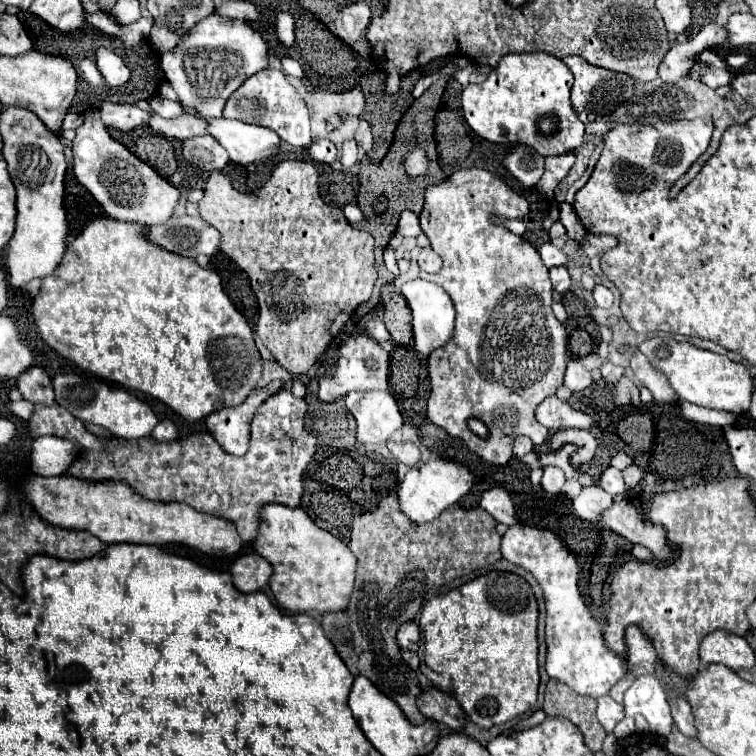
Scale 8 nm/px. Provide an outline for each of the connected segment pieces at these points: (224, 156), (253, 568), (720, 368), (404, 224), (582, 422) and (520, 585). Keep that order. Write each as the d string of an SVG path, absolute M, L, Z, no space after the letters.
M198 135L182 141L182 155L186 161L206 171L222 169L230 161L226 149L210 135Z
M246 553L232 563L230 575L238 591L252 593L266 587L272 575L272 565L266 559L258 557L258 553Z
M650 337L646 339L644 343L640 343L638 347L660 371L664 371L672 383L672 387L676 389L678 397L684 399L684 401L690 401L694 405L700 405L700 407L708 407L708 409L724 409L724 411L734 411L734 413L744 413L748 411L750 407L750 395L754 391L754 381L752 381L752 375L750 371L742 365L742 363L734 363L730 361L726 355L718 355L718 353L712 353L712 351L704 351L704 349L698 349L690 343L678 343L674 339L660 339L660 337Z
M404 211L402 217L400 217L400 223L398 223L398 231L400 231L404 237L416 237L416 235L420 233L418 215L414 215L412 211Z
M556 395L546 397L534 411L536 421L554 431L561 429L588 429L592 425L592 417L572 409L568 403L560 401Z
M486 573L446 595L428 601L420 613L420 671L432 681L434 687L452 695L464 713L478 727L492 727L506 723L530 707L538 699L538 605L530 585L514 573Z

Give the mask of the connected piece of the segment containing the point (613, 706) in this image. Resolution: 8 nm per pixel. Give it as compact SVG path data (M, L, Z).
M604 695L598 699L598 709L596 709L596 717L602 723L602 727L612 733L612 729L626 717L624 707L620 703L616 703L612 697Z

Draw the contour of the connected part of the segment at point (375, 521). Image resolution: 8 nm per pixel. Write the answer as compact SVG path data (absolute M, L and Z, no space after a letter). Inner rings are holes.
M390 493L386 499L380 499L380 503L374 511L368 511L368 513L356 517L352 523L350 551L358 559L354 591L350 595L350 605L346 611L322 615L322 629L324 629L324 635L330 639L330 643L336 647L338 655L342 657L342 661L346 663L350 673L368 677L384 695L388 695L390 699L394 699L400 705L404 715L414 725L422 723L426 717L416 707L416 695L420 691L416 671L404 663L404 659L400 655L400 647L396 643L396 631L404 621L416 617L416 613L422 609L426 595L432 587L444 585L456 577L468 575L476 569L482 569L482 567L488 567L488 565L500 561L502 559L500 539L502 537L496 531L494 517L480 507L462 509L458 505L450 505L450 509L446 509L446 513L442 513L442 517L438 517L438 521L430 521L430 525L414 525L396 507L396 493Z

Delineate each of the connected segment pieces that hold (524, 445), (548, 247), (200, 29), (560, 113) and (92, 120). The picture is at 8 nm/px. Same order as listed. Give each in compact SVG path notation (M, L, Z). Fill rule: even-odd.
M524 435L514 441L514 455L516 455L516 457L522 457L522 455L530 453L532 449L534 449L534 443L532 443L528 437L524 437Z
M544 243L540 247L540 257L542 257L546 267L556 267L556 265L564 265L566 267L570 263L570 257L562 249L554 247L552 243Z
M208 15L206 19L196 23L184 37L180 37L180 41L176 43L176 47L172 51L162 53L160 65L162 65L162 71L164 71L164 75L168 79L168 83L180 95L184 105L190 105L190 107L198 109L198 113L206 115L206 117L222 117L222 109L224 109L226 99L250 75L266 69L266 65L268 65L268 45L262 39L262 35L258 31L254 31L246 21Z
M510 53L480 85L468 85L462 91L462 111L468 125L482 139L492 143L516 145L526 143L534 147L544 157L570 153L582 145L584 123L576 117L570 105L572 73L562 59L548 53ZM542 117L554 117L558 127L552 135L542 135L538 131L538 121Z
M98 111L84 113L84 125L76 129L76 137L72 141L72 155L76 179L94 195L112 219L156 225L164 223L174 213L180 191L160 177L148 163L140 161L122 143L118 143L108 133L106 125L102 125Z

